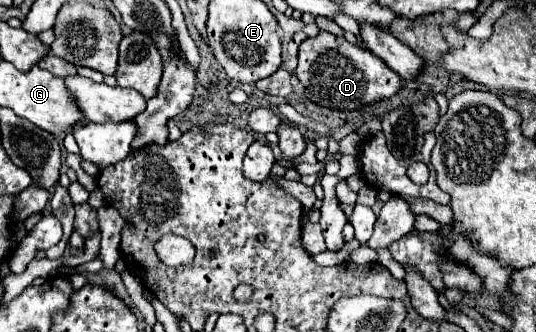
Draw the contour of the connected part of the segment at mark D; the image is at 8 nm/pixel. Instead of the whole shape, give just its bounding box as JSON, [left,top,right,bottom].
[294,31,402,111]

